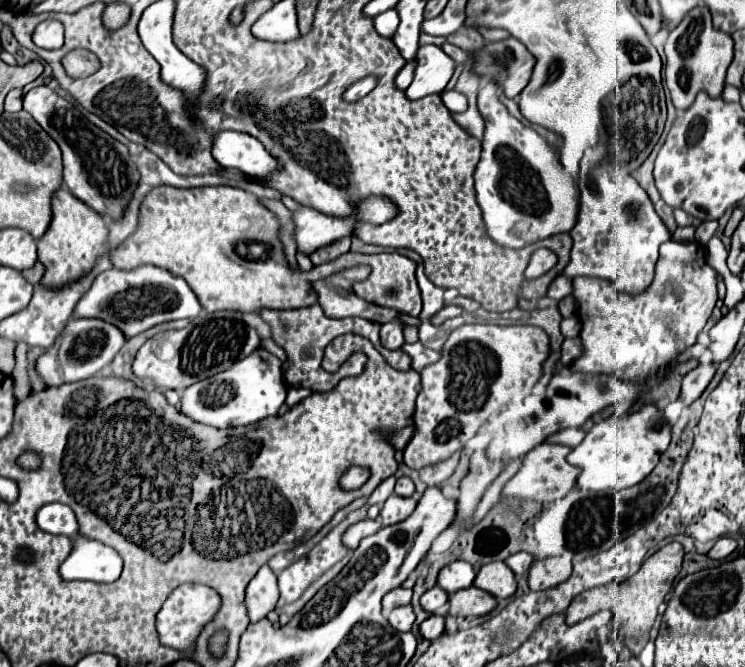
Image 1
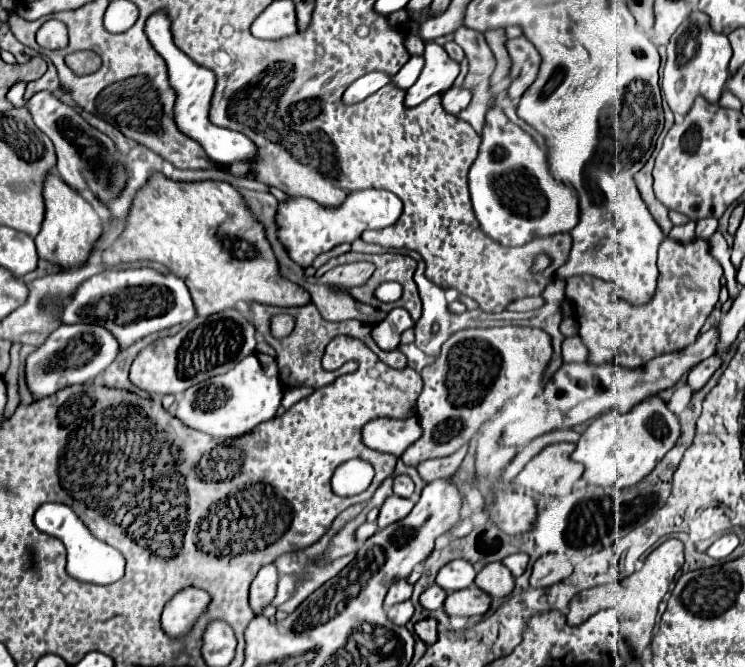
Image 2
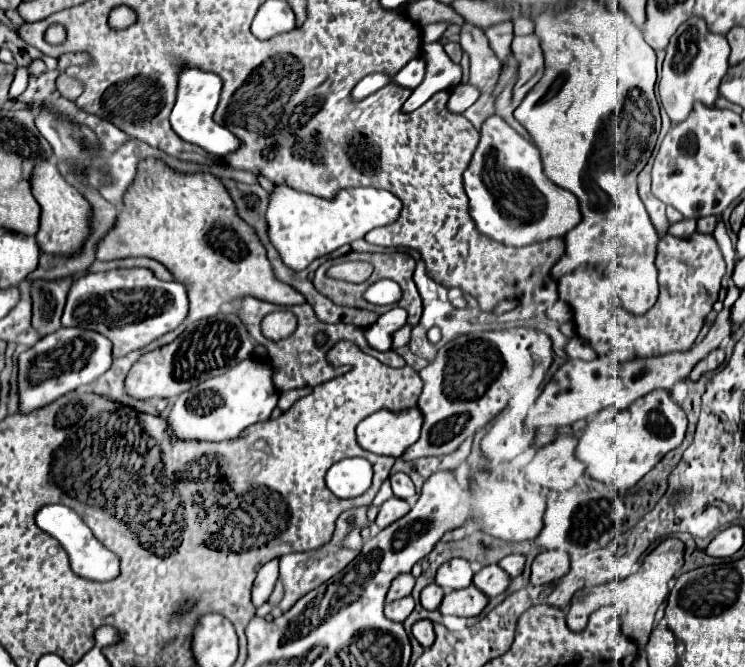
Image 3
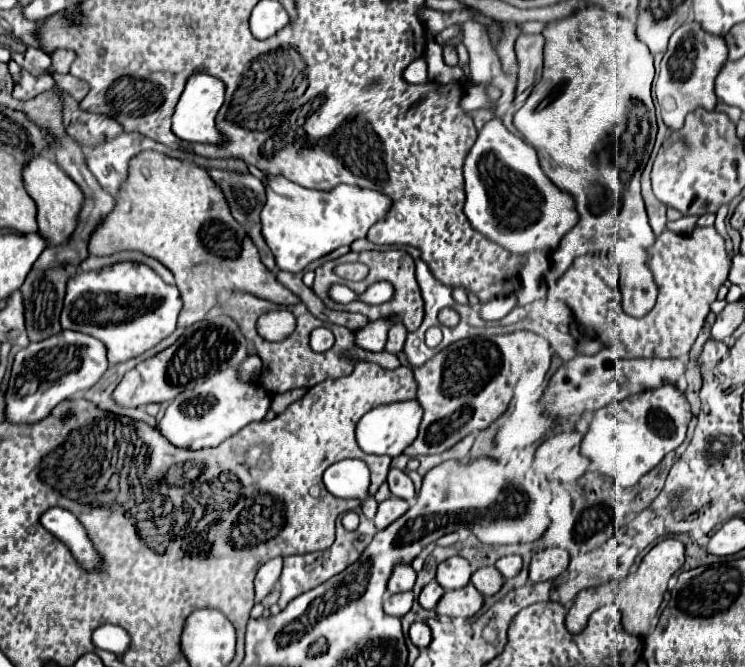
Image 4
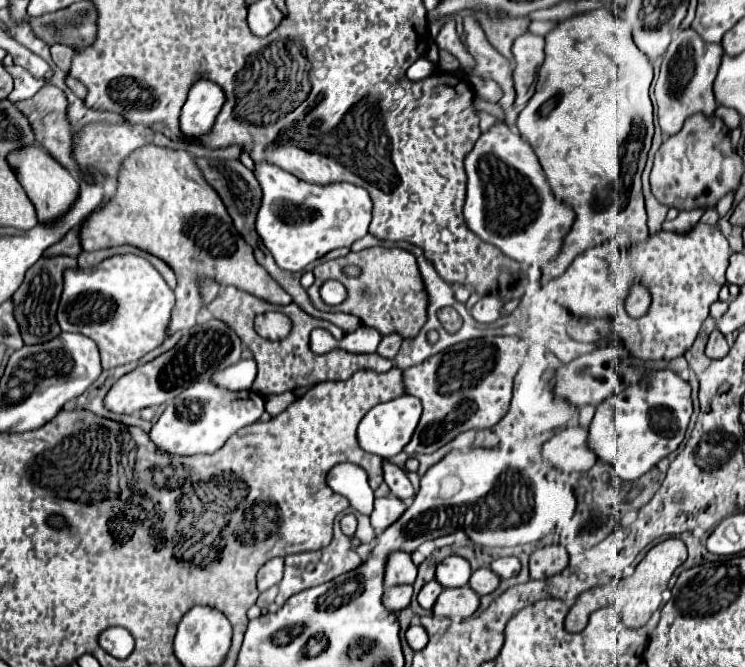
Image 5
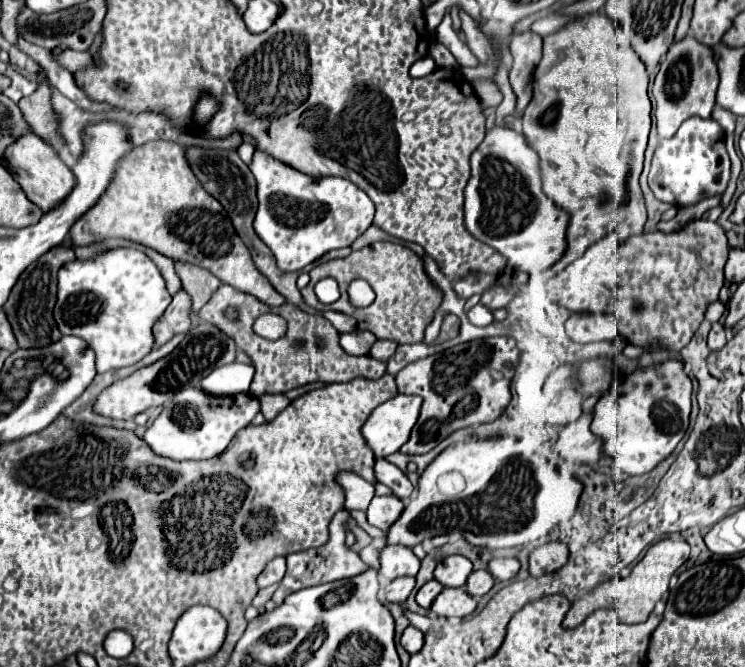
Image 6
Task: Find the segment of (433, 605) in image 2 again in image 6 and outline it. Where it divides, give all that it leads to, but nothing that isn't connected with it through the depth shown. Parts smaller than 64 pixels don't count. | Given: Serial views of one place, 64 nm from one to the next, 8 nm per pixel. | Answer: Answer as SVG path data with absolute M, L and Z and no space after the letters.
M430 580L430 582L426 582L426 584L418 590L416 602L418 602L422 608L430 608L432 602L434 602L434 598L436 598L442 590L444 590L444 586L442 586L438 580Z

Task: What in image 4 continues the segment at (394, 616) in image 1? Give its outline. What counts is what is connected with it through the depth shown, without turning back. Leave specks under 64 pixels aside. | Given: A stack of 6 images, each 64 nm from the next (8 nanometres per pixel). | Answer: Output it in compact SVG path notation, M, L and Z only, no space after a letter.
M412 590L408 592L398 592L398 594L390 594L384 600L384 612L388 612L390 616L404 616L410 608L412 608Z

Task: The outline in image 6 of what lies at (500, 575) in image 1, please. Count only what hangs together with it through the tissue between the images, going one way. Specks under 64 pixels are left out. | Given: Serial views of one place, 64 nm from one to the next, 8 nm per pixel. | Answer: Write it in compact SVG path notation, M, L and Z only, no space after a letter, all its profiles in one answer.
M476 570L466 580L466 592L472 598L484 596L492 586L494 586L494 578L492 578L492 574L488 574L488 570Z

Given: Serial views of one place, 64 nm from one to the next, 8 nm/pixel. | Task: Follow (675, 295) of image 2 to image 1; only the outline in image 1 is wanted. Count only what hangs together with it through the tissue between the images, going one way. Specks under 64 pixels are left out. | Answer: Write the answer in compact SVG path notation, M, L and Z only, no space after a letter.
M668 240L660 246L660 258L656 262L656 276L652 286L640 294L630 296L612 288L608 280L600 278L572 278L572 296L578 302L578 316L582 320L580 338L584 344L584 356L572 364L578 372L608 372L622 380L642 382L662 366L678 358L686 348L696 344L698 332L708 322L718 300L718 272L706 262L706 252L700 242L674 242Z

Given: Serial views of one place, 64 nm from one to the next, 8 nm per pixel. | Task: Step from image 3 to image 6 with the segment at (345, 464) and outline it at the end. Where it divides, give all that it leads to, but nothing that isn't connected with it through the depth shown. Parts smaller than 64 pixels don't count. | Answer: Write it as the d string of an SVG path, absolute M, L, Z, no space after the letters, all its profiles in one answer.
M342 472L338 482L346 494L346 500L344 500L346 510L366 510L368 508L370 500L374 498L372 484L368 484L364 478L360 478L352 472Z

